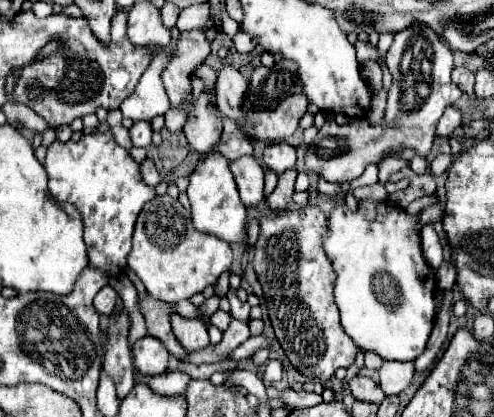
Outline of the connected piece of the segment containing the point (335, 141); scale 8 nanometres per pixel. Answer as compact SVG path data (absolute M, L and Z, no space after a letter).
M412 26L408 30L402 30L400 34L394 36L394 42L388 50L386 56L386 66L392 74L392 86L388 92L388 106L384 110L384 120L382 124L372 126L368 122L368 118L352 118L346 124L338 124L334 120L332 114L326 114L326 124L318 130L316 140L312 142L312 146L306 152L306 166L310 170L314 170L318 176L322 176L328 182L344 182L344 180L354 180L358 178L364 168L368 164L380 164L384 158L398 154L400 150L412 148L416 150L418 156L428 156L432 150L432 140L434 140L434 126L438 122L438 118L442 116L442 112L456 104L460 100L460 96L464 94L452 80L452 52L450 48L436 38L436 34L432 34L432 30L428 30L426 26Z

